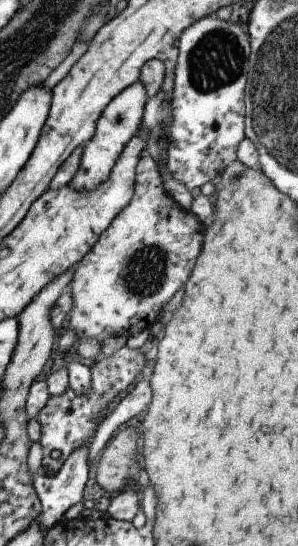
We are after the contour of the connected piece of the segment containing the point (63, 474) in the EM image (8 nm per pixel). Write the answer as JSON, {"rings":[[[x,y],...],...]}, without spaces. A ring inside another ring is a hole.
{"rings":[[[90,440],[84,446],[80,446],[78,450],[74,450],[72,454],[68,454],[63,466],[53,477],[42,476],[40,470],[34,472],[31,484],[41,506],[40,515],[37,517],[36,522],[42,528],[48,530],[48,528],[62,520],[61,517],[66,510],[77,502],[82,501],[82,491],[86,481],[88,481],[88,464],[86,464],[86,460],[88,460],[88,456],[86,456],[88,454],[88,444],[90,444]]]}

